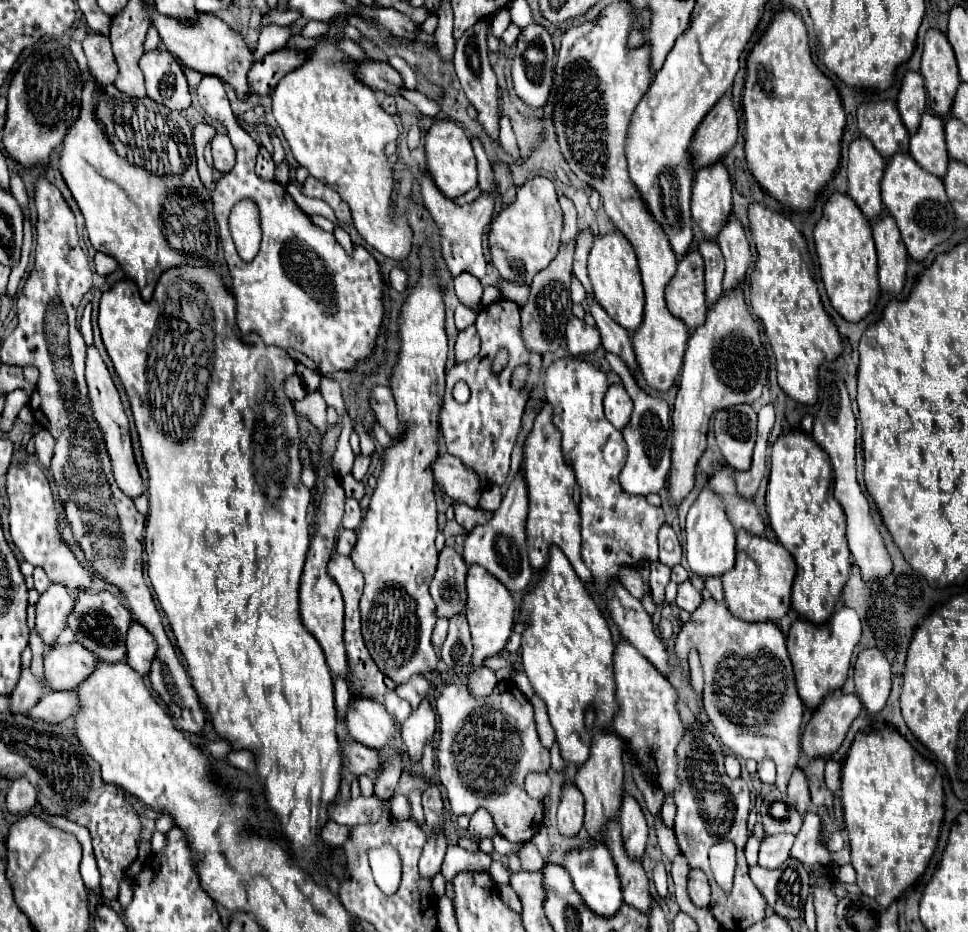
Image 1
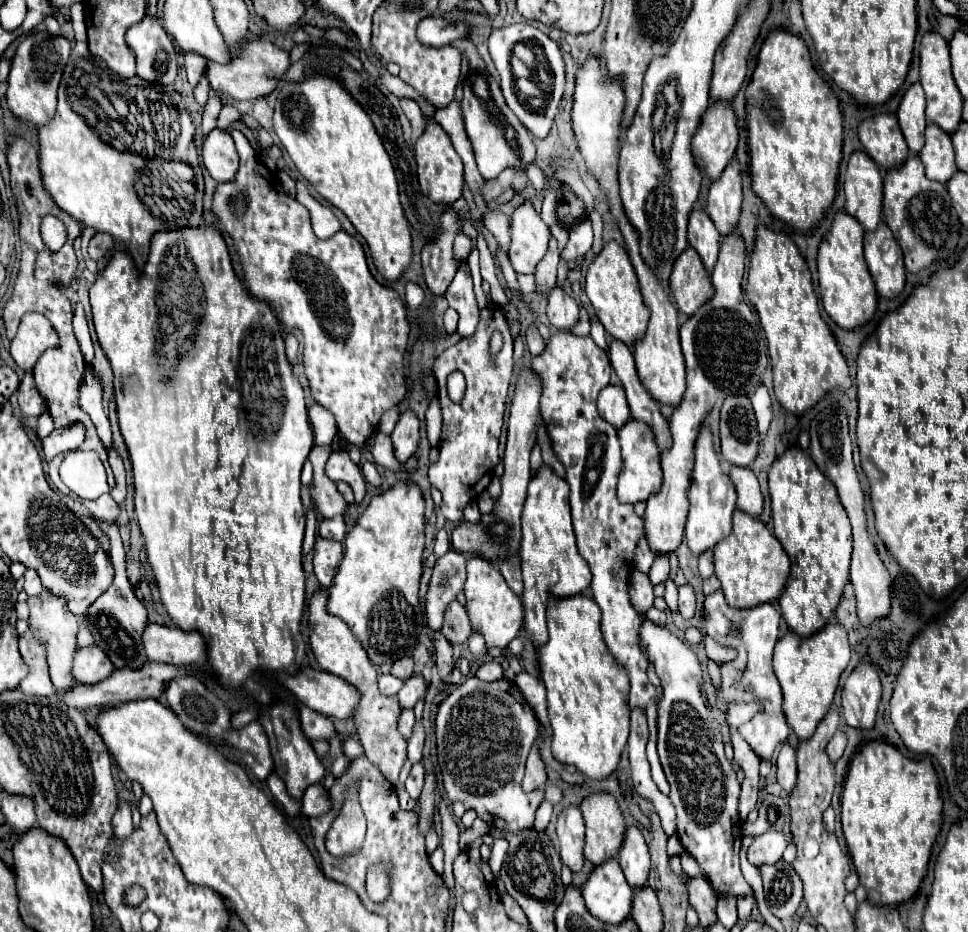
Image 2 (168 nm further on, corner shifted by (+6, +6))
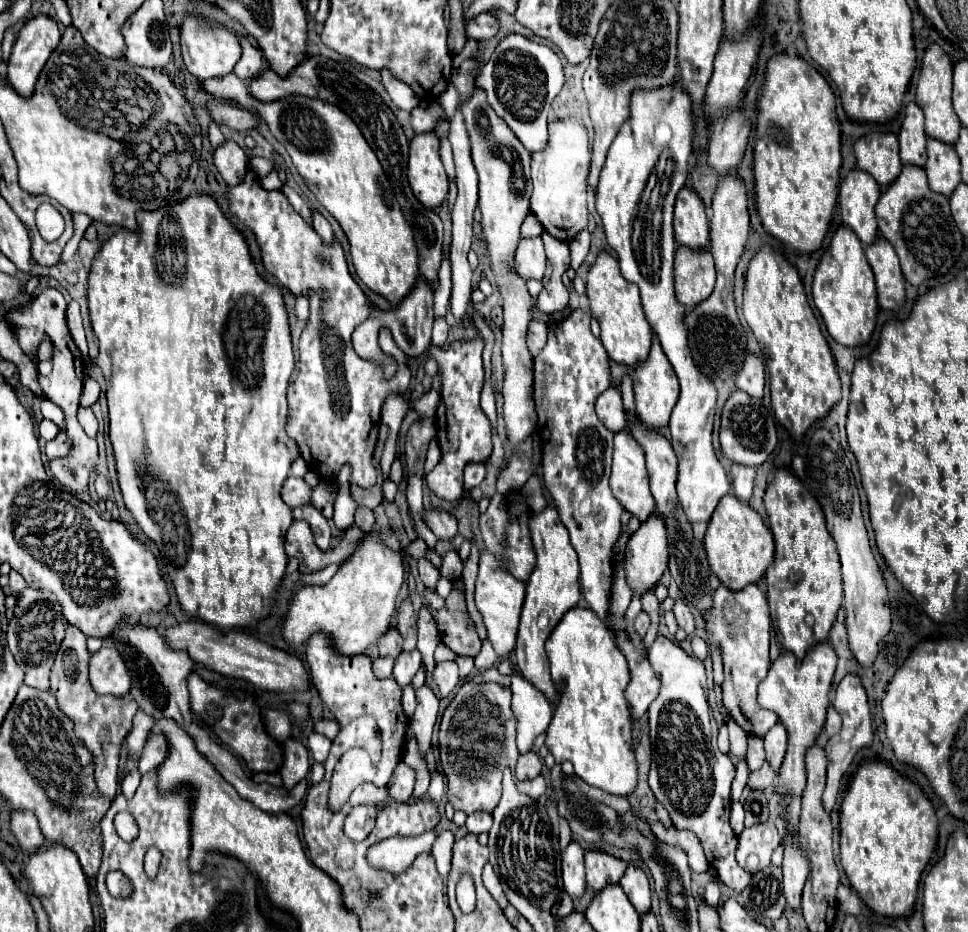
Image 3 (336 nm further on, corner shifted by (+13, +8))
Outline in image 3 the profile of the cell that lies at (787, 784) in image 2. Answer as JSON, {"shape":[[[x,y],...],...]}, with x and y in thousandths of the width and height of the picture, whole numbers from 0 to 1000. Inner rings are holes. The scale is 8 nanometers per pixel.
{"shape":[[[803,777],[799,779],[799,783],[794,783],[794,788],[790,790],[790,805],[792,805],[792,818],[799,824],[801,830],[805,830],[805,824],[809,820],[811,813],[811,805],[813,805],[813,783],[811,779]]]}

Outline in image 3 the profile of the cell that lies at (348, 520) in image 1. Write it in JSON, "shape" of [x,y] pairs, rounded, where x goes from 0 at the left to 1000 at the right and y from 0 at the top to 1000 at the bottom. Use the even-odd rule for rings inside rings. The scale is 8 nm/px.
{"shape":[[[299,511],[292,526],[290,526],[290,532],[292,532],[294,541],[299,541],[301,545],[319,543],[321,541],[321,530],[323,530],[323,524],[313,513],[305,513],[305,511]]]}

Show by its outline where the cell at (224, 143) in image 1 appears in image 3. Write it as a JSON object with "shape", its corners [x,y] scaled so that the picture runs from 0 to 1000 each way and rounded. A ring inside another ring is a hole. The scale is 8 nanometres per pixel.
{"shape":[[[235,150],[222,159],[220,174],[235,197],[247,197],[249,189],[253,189],[253,180],[257,180],[253,163],[241,150]]]}

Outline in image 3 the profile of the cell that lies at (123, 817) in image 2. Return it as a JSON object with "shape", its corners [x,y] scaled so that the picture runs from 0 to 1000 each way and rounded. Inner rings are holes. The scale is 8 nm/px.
{"shape":[[[73,670],[67,672],[67,685],[59,700],[59,712],[53,717],[53,742],[59,749],[61,760],[77,775],[80,792],[88,796],[88,800],[98,811],[98,839],[104,852],[113,854],[115,858],[121,854],[121,818],[123,818],[123,803],[129,790],[135,783],[135,773],[142,764],[142,755],[135,751],[119,749],[119,747],[102,747],[90,727],[90,682],[75,674]]]}

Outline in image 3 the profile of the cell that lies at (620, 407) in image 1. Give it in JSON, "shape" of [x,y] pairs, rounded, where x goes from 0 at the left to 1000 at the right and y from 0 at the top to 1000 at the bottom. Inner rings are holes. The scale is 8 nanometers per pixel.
{"shape":[[[627,416],[615,431],[615,440],[619,451],[631,461],[639,464],[648,457],[646,453],[646,440],[642,431],[642,421],[637,416]]]}

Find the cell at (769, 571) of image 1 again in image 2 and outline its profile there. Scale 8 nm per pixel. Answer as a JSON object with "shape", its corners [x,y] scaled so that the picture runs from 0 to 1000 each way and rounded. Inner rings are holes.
{"shape":[[[764,547],[756,554],[756,573],[738,586],[740,618],[746,624],[750,644],[758,652],[775,652],[787,646],[800,646],[816,616],[816,601],[802,575],[783,556],[773,556]]]}

